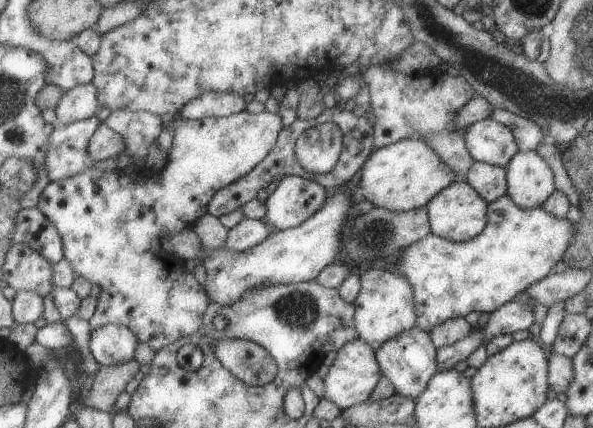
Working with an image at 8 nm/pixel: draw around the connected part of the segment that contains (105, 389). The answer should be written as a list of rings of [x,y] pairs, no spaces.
[[[135,357],[130,362],[103,366],[96,375],[90,395],[78,405],[91,406],[104,412],[112,412],[119,395],[127,389],[135,375],[141,371],[141,362]]]

